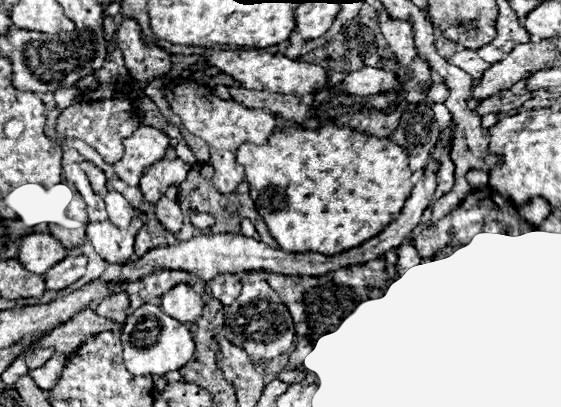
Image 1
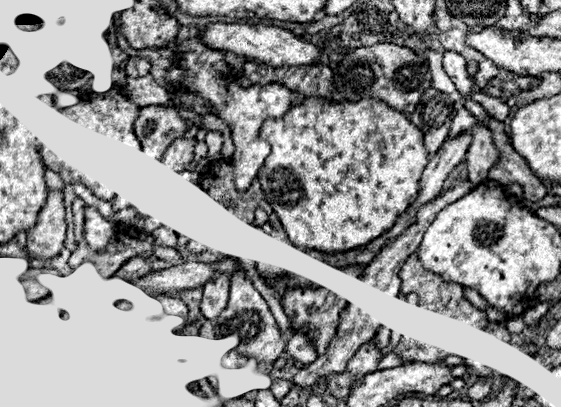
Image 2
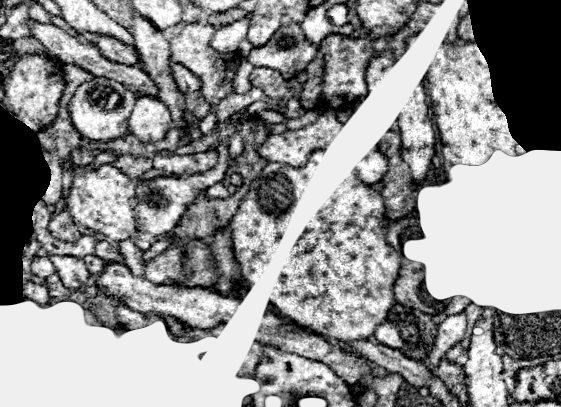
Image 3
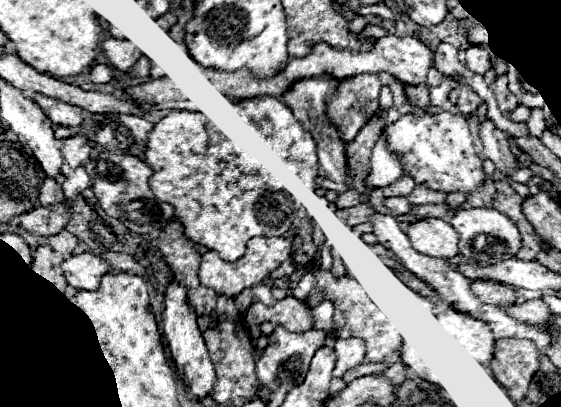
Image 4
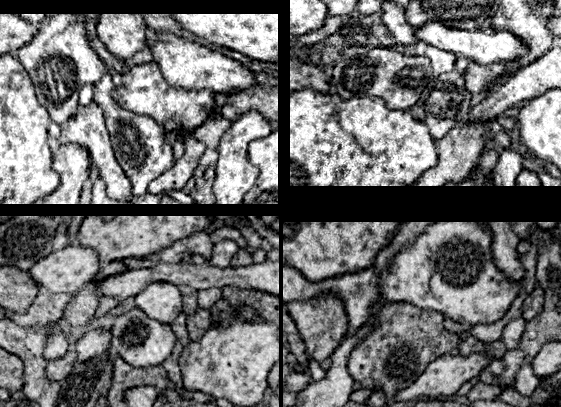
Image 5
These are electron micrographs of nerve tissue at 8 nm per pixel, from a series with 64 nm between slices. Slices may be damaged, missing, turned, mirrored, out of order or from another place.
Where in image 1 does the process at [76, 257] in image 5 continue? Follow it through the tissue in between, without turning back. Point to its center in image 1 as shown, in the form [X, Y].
[38, 252]

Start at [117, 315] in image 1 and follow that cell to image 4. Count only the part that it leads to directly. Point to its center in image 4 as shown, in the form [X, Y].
[492, 294]

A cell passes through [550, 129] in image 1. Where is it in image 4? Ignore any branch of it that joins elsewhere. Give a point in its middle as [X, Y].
[45, 14]

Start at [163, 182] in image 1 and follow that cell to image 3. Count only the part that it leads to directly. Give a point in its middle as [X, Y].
[271, 83]

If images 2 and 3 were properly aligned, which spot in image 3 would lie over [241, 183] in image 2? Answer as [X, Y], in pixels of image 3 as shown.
[259, 150]

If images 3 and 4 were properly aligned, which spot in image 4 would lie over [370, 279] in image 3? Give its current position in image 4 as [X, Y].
[174, 168]

